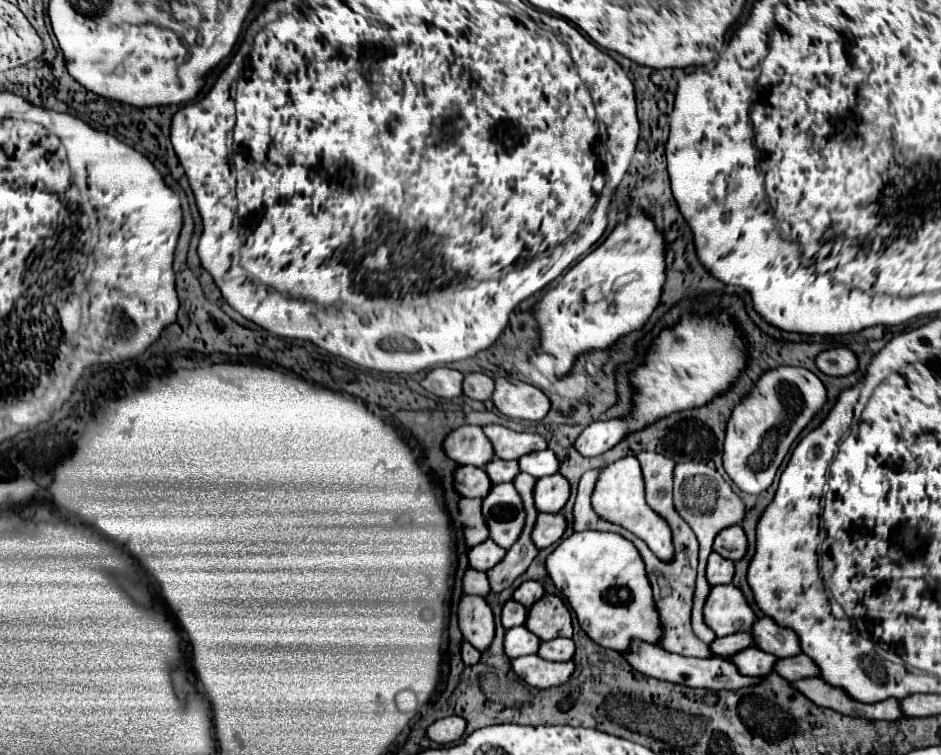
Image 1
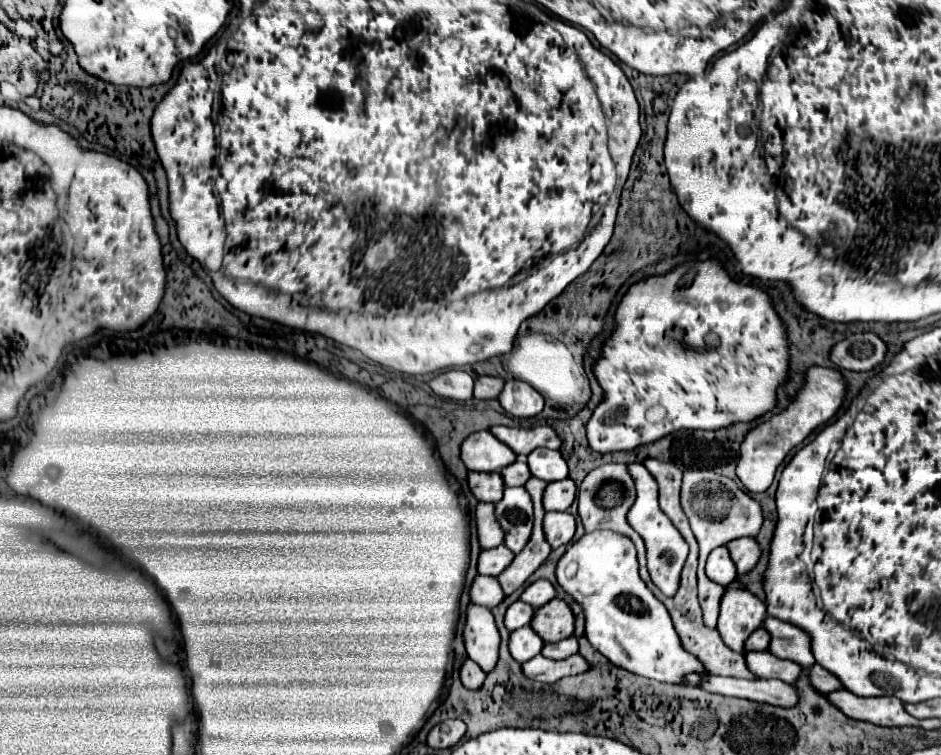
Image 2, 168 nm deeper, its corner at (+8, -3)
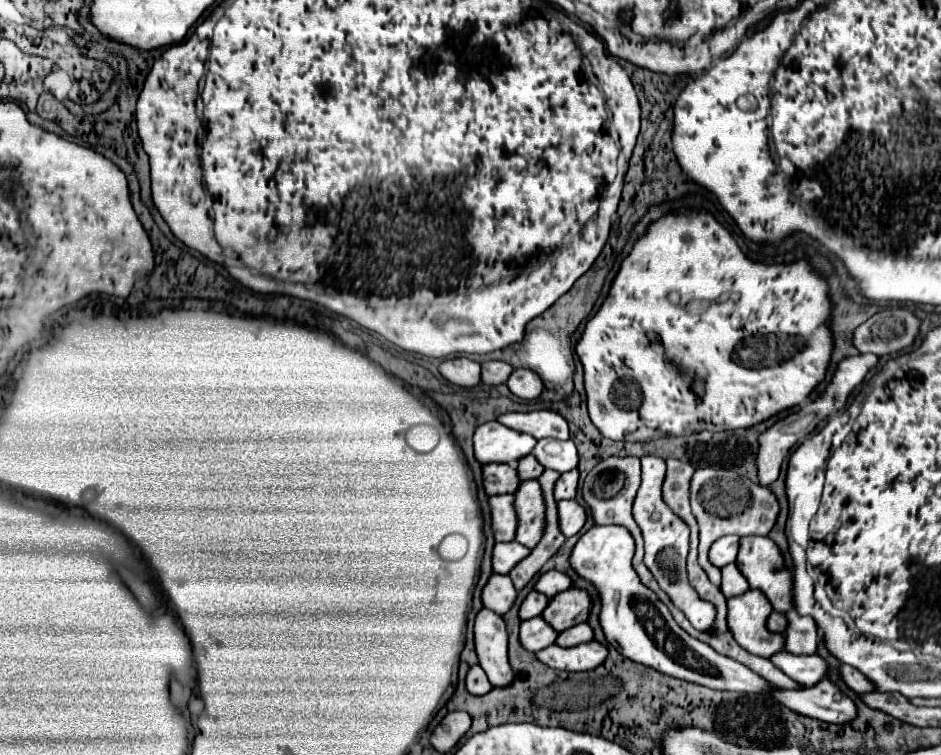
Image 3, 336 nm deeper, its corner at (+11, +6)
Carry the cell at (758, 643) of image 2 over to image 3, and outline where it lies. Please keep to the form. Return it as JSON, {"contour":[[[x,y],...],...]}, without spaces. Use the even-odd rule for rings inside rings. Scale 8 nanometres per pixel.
{"contour":[[[773,611],[773,613],[771,613],[771,617],[769,617],[769,621],[767,621],[767,627],[769,627],[769,631],[781,633],[781,631],[785,631],[785,629],[787,629],[787,617],[785,617],[783,613]]]}

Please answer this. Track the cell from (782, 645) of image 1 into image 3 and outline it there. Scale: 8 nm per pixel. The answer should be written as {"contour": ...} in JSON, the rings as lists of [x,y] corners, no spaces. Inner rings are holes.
{"contour":[[[789,611],[787,619],[789,627],[785,631],[785,649],[793,655],[813,655],[819,647],[819,631],[813,617]]]}

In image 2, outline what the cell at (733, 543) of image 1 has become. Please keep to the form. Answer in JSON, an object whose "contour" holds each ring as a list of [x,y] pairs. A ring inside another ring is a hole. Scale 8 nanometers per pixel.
{"contour":[[[740,538],[740,540],[732,540],[726,544],[730,556],[732,556],[732,562],[736,564],[736,570],[742,574],[742,572],[748,572],[756,566],[758,558],[760,558],[760,548],[756,544],[754,538]]]}

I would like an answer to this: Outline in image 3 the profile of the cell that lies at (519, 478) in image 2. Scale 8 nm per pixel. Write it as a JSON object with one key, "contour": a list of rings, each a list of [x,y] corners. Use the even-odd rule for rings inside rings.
{"contour":[[[527,455],[519,461],[517,471],[519,471],[519,477],[523,481],[527,481],[527,479],[537,479],[537,475],[541,475],[541,471],[545,471],[545,467],[541,467],[541,463],[537,463],[537,459],[533,455]]]}

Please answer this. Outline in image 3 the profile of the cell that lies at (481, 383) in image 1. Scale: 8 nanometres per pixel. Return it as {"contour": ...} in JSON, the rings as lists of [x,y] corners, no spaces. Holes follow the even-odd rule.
{"contour":[[[487,361],[481,365],[483,373],[481,373],[481,381],[487,385],[499,385],[505,383],[509,379],[509,375],[513,373],[513,367],[505,361]]]}

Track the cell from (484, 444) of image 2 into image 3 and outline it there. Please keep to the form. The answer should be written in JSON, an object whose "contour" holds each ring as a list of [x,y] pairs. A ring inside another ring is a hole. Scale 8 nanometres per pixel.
{"contour":[[[489,421],[481,427],[477,427],[473,437],[475,457],[485,463],[507,463],[515,465],[519,459],[529,455],[533,447],[537,445],[537,439],[525,433],[517,433],[499,421]]]}

